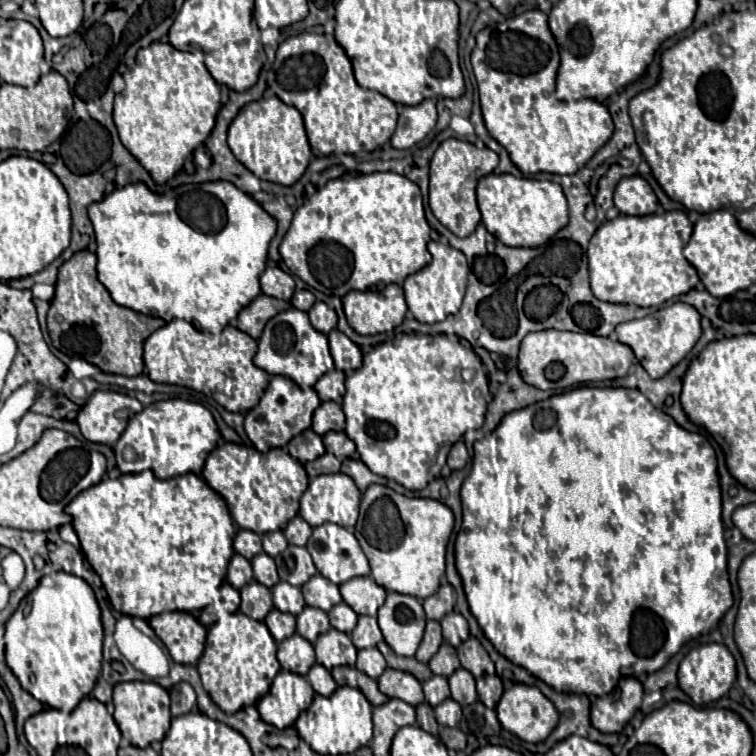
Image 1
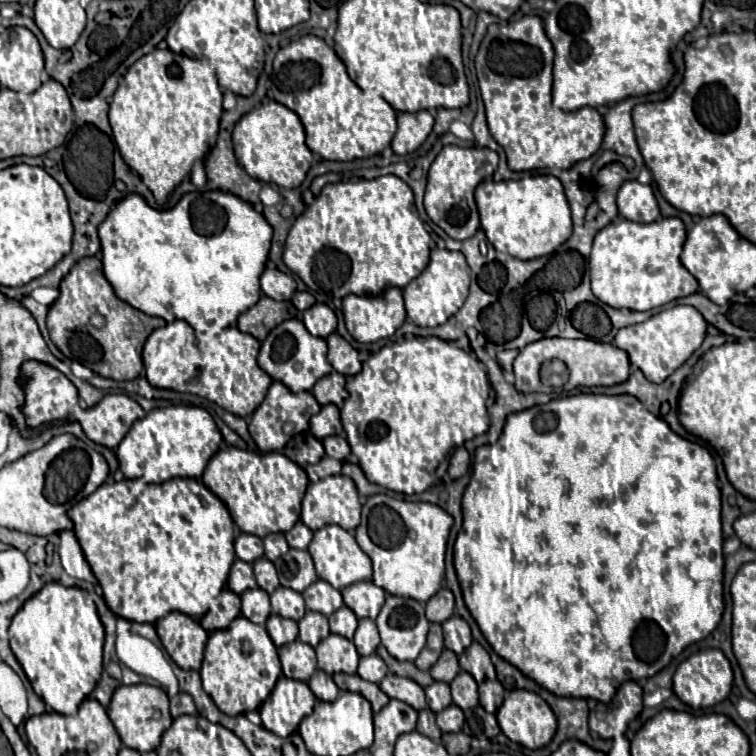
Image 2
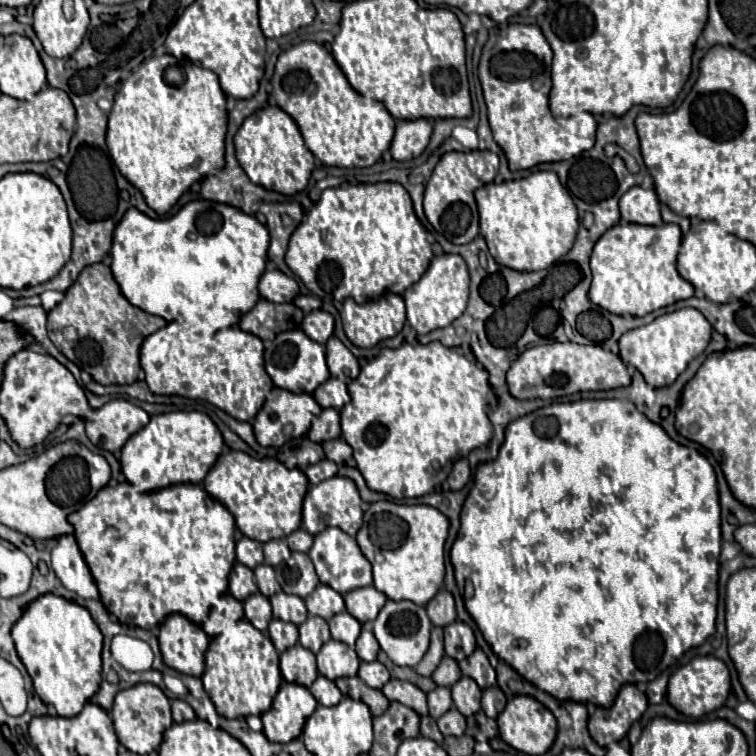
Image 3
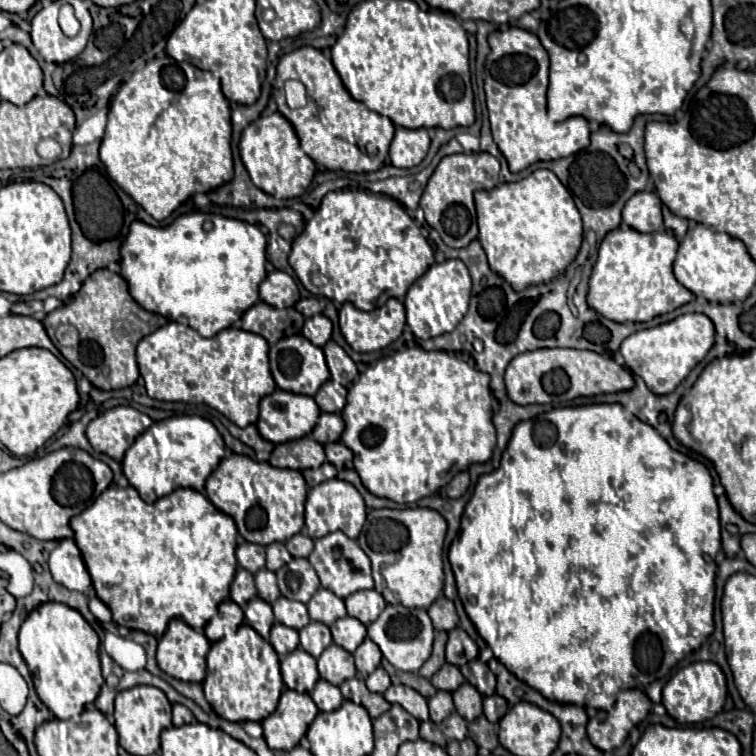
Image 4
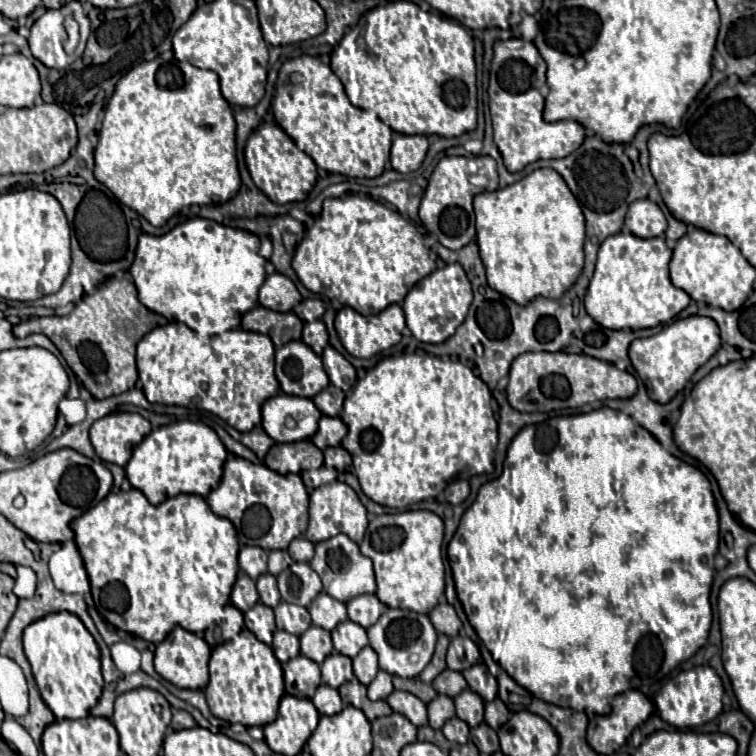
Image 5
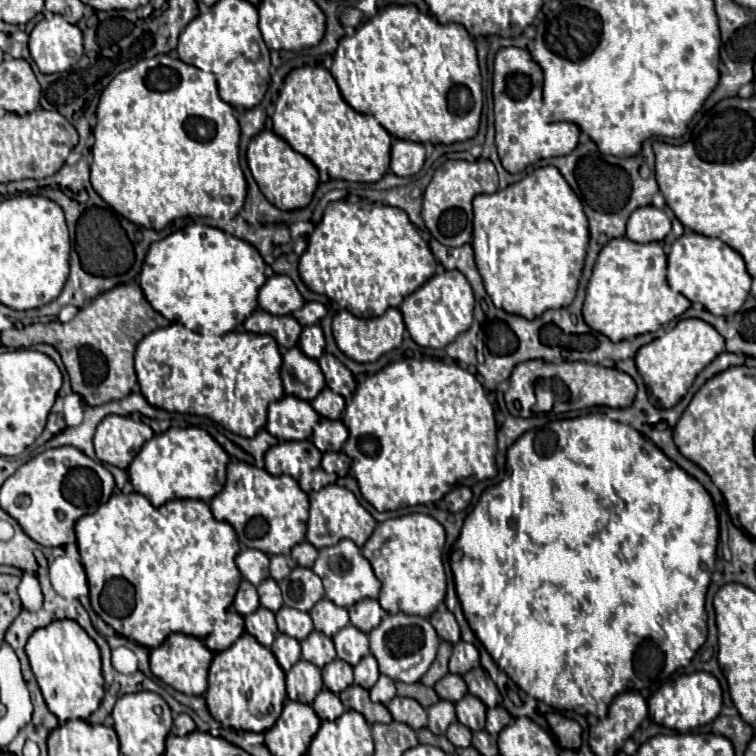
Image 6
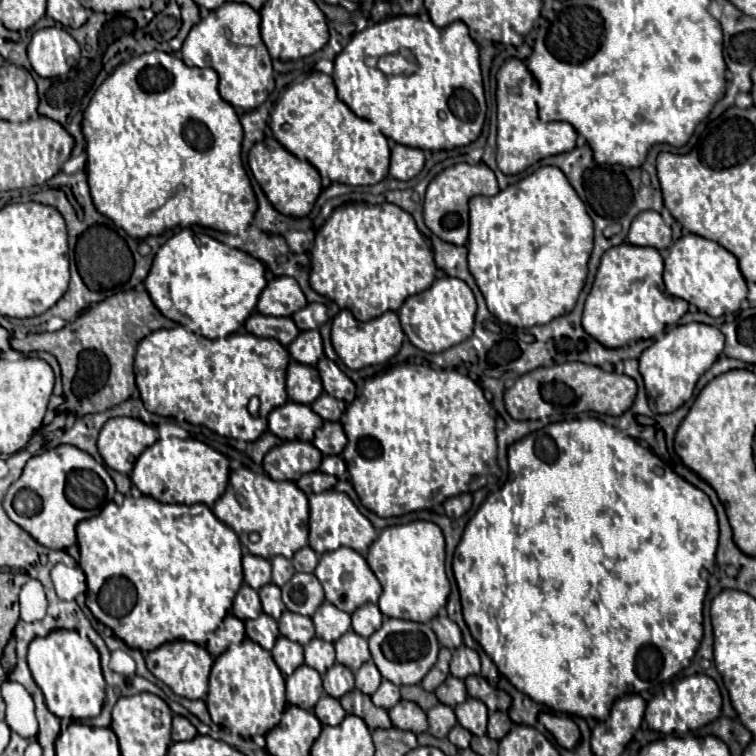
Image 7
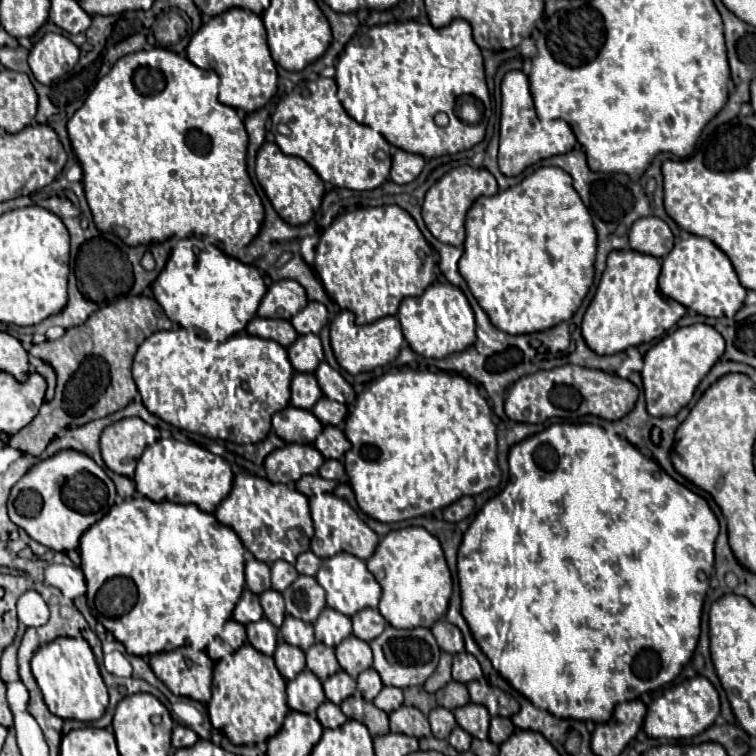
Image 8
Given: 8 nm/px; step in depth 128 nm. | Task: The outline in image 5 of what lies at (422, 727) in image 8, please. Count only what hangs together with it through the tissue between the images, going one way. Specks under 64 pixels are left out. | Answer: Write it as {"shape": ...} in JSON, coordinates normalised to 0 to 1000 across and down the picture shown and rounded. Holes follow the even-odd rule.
{"shape":[[[521,913],[511,929],[519,934],[521,942],[529,942],[534,944],[545,958],[550,960],[561,960],[566,958],[566,947],[563,947],[563,931],[550,923],[548,918],[542,915],[532,915],[532,913]]]}

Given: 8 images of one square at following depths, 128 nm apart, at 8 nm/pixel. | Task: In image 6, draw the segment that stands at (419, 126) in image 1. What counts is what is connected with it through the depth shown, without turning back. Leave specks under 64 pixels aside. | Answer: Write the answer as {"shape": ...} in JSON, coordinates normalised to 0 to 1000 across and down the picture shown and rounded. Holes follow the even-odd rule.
{"shape":[[[519,185],[519,214],[516,225],[524,233],[545,233],[550,230],[561,217],[561,190],[542,188],[542,185]]]}

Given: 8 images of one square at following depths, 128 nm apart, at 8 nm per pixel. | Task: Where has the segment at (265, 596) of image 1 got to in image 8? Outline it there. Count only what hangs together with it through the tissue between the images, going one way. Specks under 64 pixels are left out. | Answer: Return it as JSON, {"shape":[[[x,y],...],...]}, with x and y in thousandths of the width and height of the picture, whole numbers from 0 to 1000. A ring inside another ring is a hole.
{"shape":[[[347,817],[339,825],[328,825],[325,833],[328,833],[328,849],[347,865],[360,868],[368,849],[368,831],[354,817]]]}

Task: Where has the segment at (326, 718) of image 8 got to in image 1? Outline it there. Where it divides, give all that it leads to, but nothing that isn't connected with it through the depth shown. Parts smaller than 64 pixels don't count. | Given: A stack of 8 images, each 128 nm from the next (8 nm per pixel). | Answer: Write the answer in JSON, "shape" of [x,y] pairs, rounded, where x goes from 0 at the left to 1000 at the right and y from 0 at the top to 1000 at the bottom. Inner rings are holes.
{"shape":[[[415,878],[413,881],[413,889],[407,889],[405,899],[413,905],[415,915],[418,918],[426,918],[426,921],[437,921],[444,913],[444,907],[447,907],[442,902],[442,897],[437,894],[437,889],[426,878]]]}

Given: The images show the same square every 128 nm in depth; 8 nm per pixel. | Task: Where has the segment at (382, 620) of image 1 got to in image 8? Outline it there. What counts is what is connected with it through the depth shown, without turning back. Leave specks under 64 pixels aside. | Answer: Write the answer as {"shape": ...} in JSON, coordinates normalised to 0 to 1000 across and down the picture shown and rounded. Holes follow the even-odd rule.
{"shape":[[[513,828],[497,847],[489,849],[489,857],[495,862],[495,886],[503,892],[511,907],[524,907],[524,910],[558,907],[582,873],[582,857],[566,831],[534,833]]]}

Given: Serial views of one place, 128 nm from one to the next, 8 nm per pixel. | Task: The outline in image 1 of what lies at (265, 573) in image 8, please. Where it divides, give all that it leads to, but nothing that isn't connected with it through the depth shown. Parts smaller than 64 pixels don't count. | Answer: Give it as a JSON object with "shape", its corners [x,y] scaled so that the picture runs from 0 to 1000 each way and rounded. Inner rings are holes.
{"shape":[[[315,701],[312,712],[310,712],[310,728],[331,741],[347,730],[347,714],[333,701]]]}

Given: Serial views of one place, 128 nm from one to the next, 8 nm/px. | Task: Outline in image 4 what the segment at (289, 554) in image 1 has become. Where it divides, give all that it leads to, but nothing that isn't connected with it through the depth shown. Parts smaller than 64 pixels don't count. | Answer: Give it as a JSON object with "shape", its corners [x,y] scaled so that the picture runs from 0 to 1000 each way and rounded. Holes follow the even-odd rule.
{"shape":[[[389,738],[384,746],[376,746],[365,757],[365,765],[368,765],[368,778],[373,788],[402,799],[423,778],[421,759],[405,738]]]}

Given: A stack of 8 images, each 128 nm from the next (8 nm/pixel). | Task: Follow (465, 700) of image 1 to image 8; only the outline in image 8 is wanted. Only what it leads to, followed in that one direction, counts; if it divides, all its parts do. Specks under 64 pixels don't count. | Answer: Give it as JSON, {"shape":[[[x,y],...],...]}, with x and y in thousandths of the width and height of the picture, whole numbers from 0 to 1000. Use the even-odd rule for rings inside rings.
{"shape":[[[616,931],[614,937],[603,937],[601,939],[603,955],[627,976],[646,976],[646,958],[648,958],[648,944],[640,934],[635,931]]]}

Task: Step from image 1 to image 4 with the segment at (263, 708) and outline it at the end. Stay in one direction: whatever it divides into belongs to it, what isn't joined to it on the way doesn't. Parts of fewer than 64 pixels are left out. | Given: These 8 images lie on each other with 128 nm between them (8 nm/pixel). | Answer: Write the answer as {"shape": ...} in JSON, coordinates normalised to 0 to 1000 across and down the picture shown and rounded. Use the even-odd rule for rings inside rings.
{"shape":[[[378,910],[365,939],[347,952],[349,979],[360,992],[384,992],[405,971],[418,944],[421,937],[410,918]]]}

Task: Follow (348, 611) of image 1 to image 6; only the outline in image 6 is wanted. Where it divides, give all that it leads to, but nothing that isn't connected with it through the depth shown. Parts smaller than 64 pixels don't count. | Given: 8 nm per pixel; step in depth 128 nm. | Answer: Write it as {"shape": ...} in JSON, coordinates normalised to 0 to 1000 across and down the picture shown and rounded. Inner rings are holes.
{"shape":[[[466,825],[455,828],[439,847],[442,847],[442,854],[444,854],[447,870],[466,878],[466,881],[474,878],[474,873],[489,862],[487,841]]]}

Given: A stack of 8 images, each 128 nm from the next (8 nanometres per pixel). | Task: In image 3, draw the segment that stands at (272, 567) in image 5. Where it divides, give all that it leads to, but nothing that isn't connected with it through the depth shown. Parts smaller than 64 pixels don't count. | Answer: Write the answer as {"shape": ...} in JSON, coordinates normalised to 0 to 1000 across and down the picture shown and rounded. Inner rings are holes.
{"shape":[[[354,714],[349,720],[349,743],[357,749],[370,746],[373,741],[378,741],[384,735],[384,728],[378,725],[376,714]]]}

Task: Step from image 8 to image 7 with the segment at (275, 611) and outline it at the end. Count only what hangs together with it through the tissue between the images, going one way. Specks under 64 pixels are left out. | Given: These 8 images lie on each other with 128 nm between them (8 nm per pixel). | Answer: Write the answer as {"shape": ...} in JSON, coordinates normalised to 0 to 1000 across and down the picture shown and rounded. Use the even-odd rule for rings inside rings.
{"shape":[[[352,772],[349,778],[341,780],[344,786],[344,796],[347,796],[347,807],[352,812],[357,812],[360,817],[370,817],[370,812],[376,810],[376,796],[370,794],[370,778],[365,772]]]}

